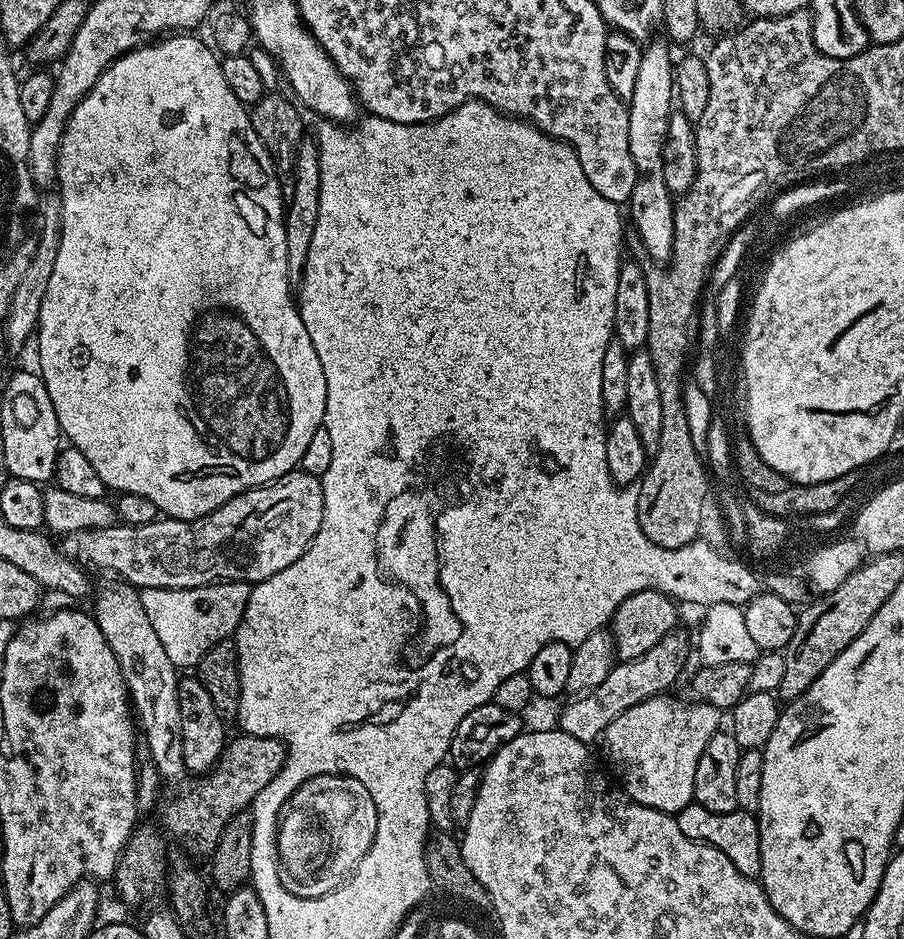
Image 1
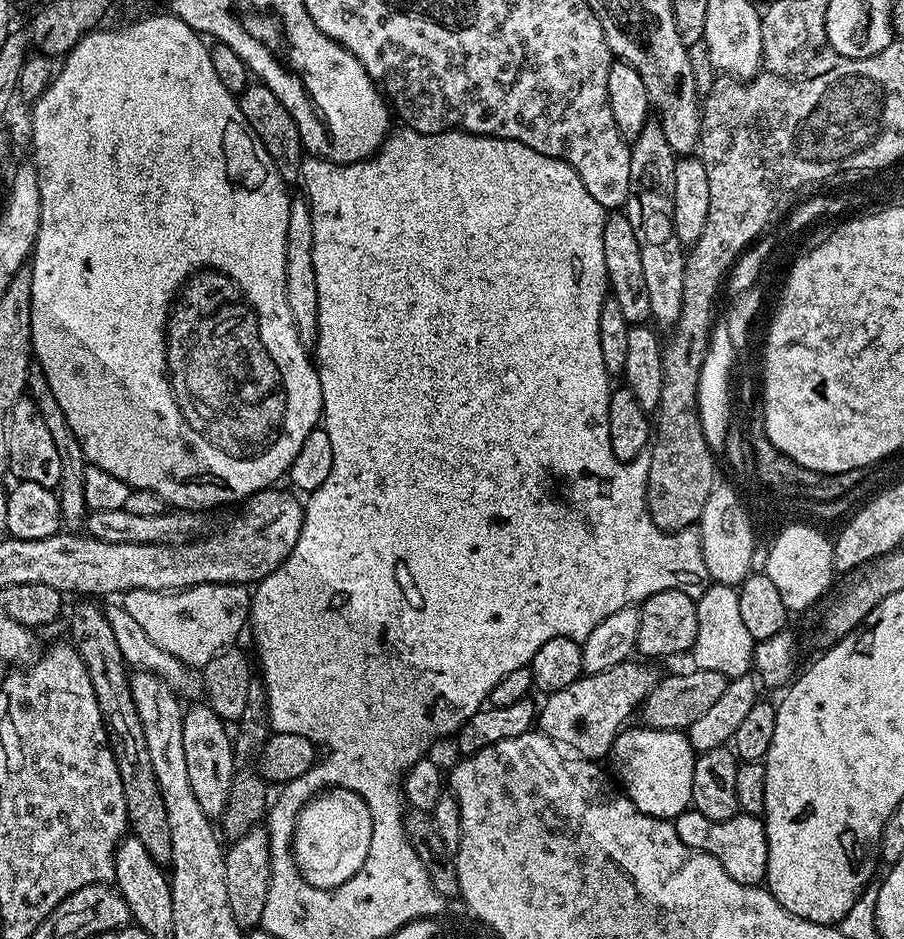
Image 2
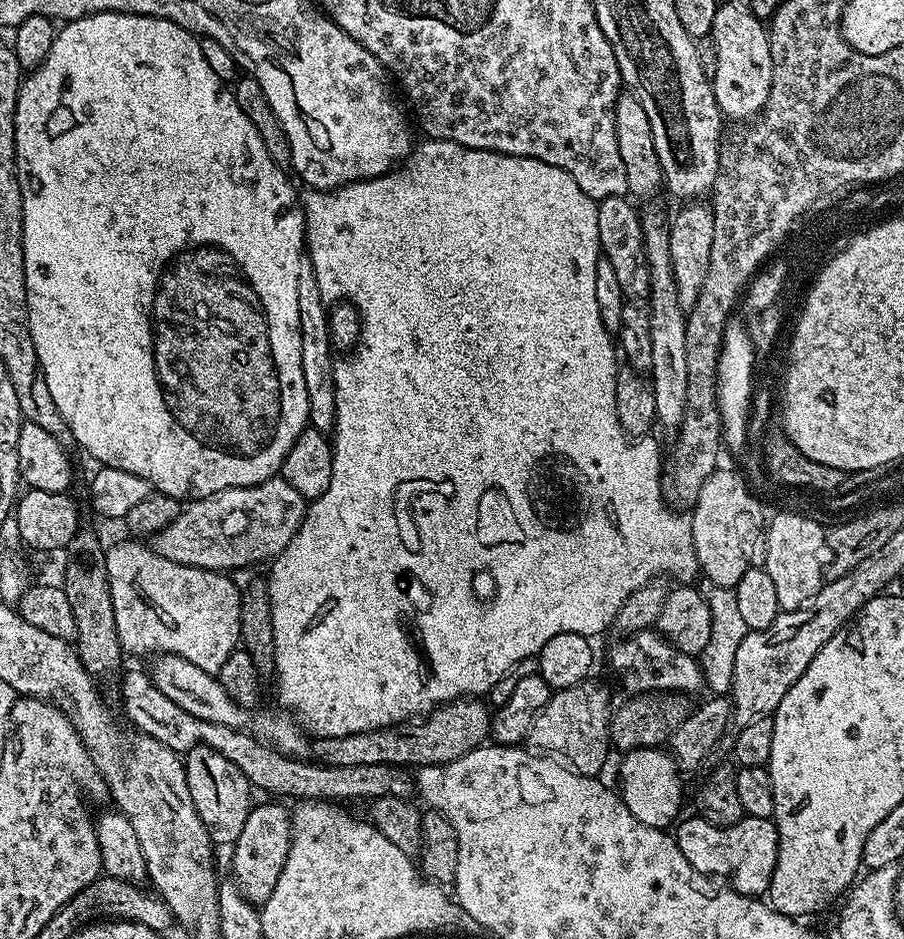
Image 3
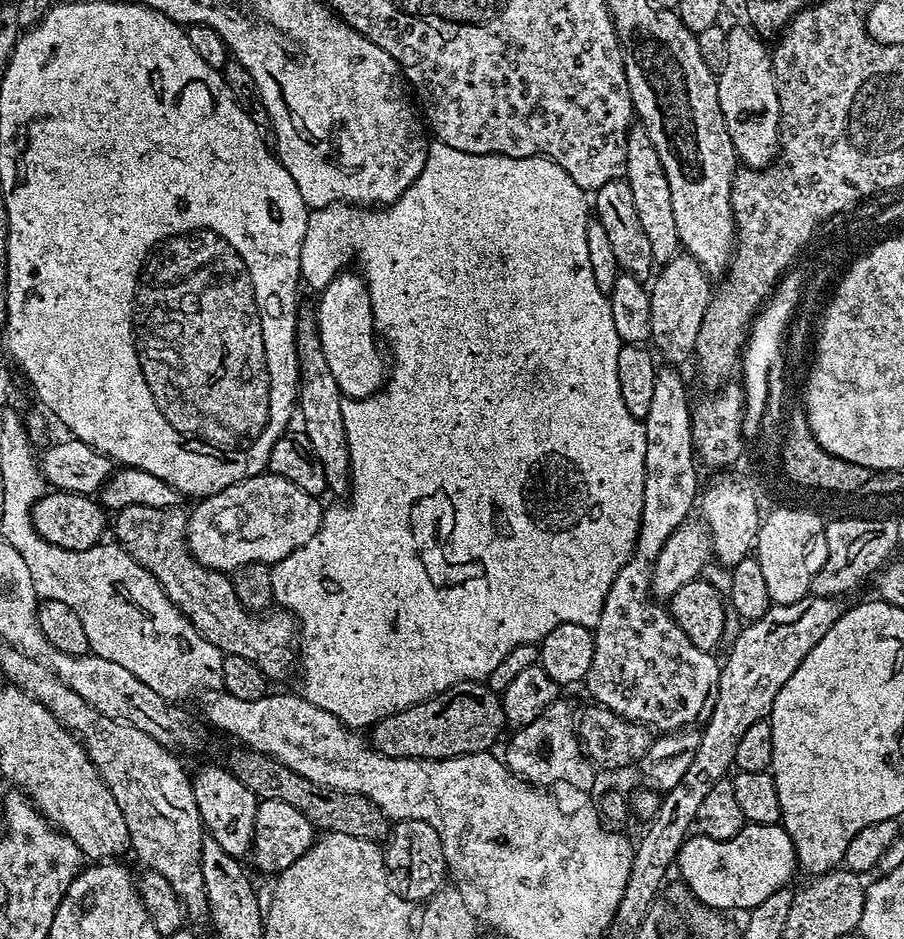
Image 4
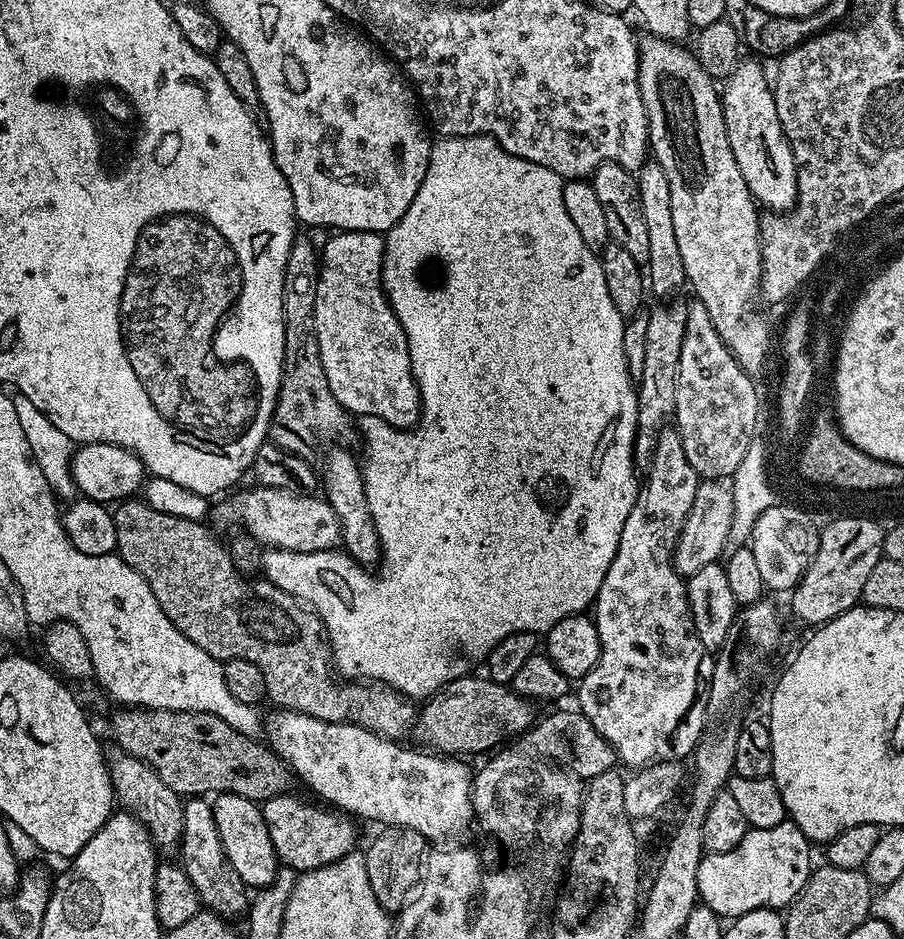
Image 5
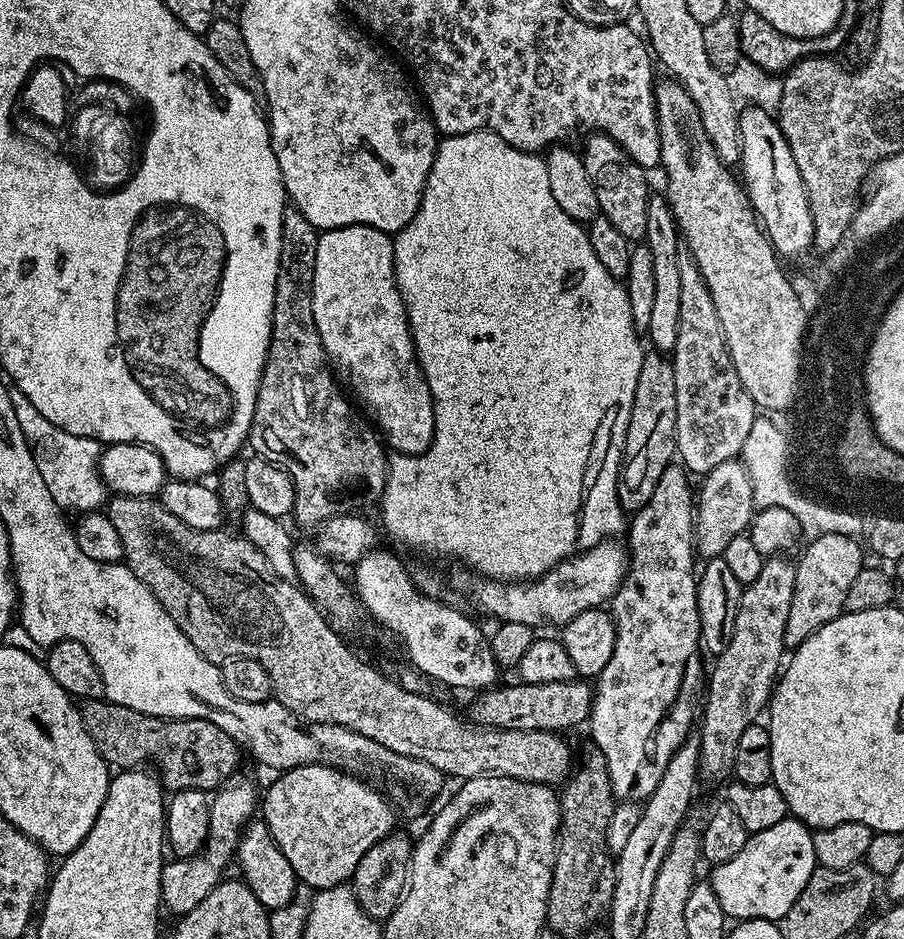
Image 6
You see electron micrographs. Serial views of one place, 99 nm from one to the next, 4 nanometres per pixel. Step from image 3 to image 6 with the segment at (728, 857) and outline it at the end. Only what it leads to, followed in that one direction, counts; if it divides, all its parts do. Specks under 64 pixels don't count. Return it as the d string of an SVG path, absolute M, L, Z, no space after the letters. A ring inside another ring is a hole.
M789 818L778 822L774 826L761 832L749 835L746 846L730 858L730 862L722 862L711 869L710 883L714 894L718 894L718 902L722 902L722 910L725 917L733 921L742 920L770 920L773 922L783 921L784 915L798 902L798 894L806 890L806 882L810 882L810 874L818 866L814 854L814 842L812 841L813 829L803 824L800 820Z

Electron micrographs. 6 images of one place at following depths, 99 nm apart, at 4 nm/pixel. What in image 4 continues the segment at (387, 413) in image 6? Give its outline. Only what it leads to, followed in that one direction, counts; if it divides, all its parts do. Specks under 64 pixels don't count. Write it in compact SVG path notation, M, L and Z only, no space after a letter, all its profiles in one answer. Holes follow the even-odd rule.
M352 270L342 271L322 289L319 296L320 304L315 305L316 321L322 338L322 354L326 354L330 374L334 374L334 382L338 382L341 397L365 400L386 383L386 356L378 339L364 277Z

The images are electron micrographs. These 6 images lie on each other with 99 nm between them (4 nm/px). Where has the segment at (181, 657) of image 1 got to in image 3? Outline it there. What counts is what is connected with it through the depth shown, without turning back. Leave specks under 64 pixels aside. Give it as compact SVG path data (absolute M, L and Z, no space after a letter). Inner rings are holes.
M136 538L128 539L132 540L124 540L121 544L114 545L113 548L109 547L106 552L106 570L108 571L108 581L110 582L110 598L114 604L114 626L118 632L121 649L125 653L133 652L136 656L144 656L147 652L154 652L153 654L180 655L182 658L198 666L199 669L218 674L222 670L222 662L226 662L226 658L230 658L230 654L237 651L238 645L241 643L241 586L239 587L231 580L231 575L222 572L211 572L205 568L182 566L178 562L170 562L170 558L162 558L147 543L141 542Z

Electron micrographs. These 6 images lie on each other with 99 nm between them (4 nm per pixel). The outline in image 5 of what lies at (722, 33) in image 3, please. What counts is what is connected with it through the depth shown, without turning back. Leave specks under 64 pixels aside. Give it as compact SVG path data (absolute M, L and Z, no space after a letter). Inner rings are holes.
M754 58L743 59L741 64L726 79L721 89L721 104L723 106L723 120L726 122L727 138L730 140L735 161L738 163L738 168L747 182L747 188L750 189L753 199L761 207L766 206L768 208L765 209L772 212L791 211L797 198L796 159L794 159L792 148L785 138L781 119L778 118L777 102L773 89L769 79L768 82L766 80L763 68L758 63L760 62Z

